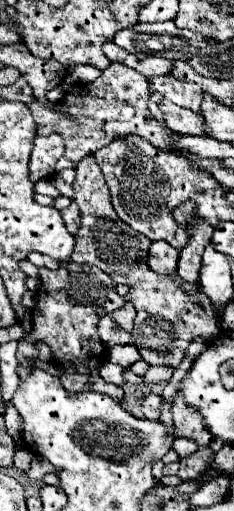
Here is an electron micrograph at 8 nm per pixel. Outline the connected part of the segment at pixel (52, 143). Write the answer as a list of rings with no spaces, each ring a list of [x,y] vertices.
[[[56,135],[48,137],[36,137],[34,139],[34,149],[30,157],[30,179],[34,183],[42,179],[52,179],[56,175],[56,163],[64,155],[64,139]]]

